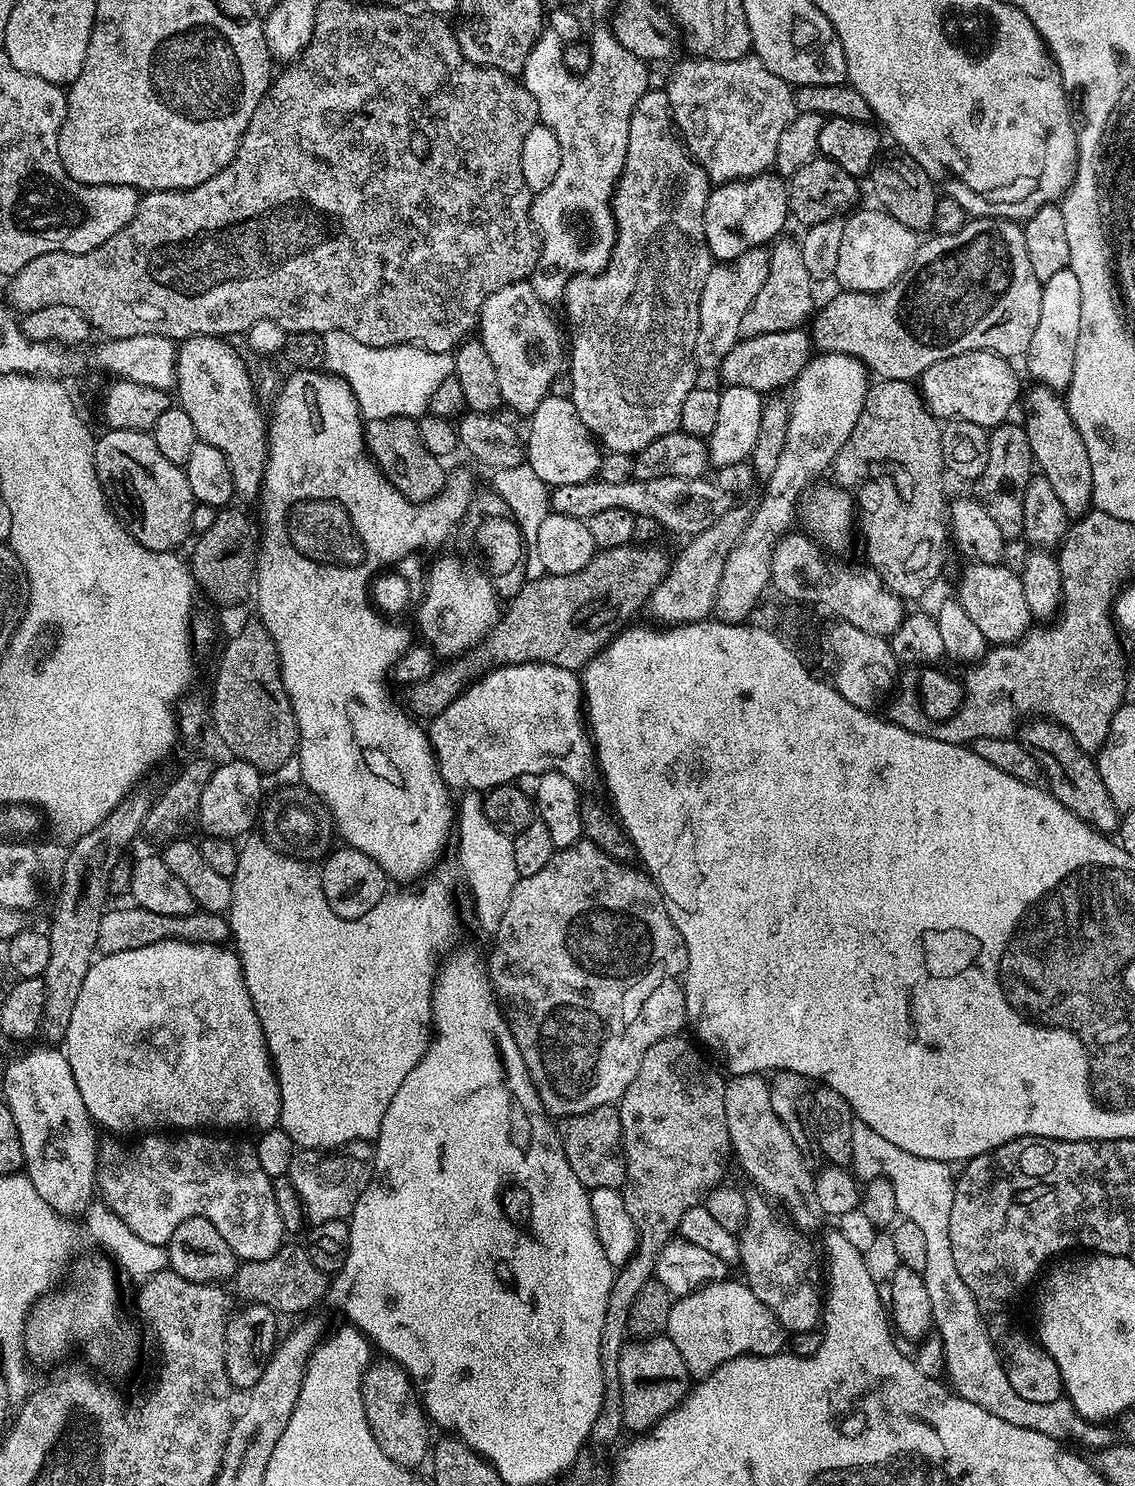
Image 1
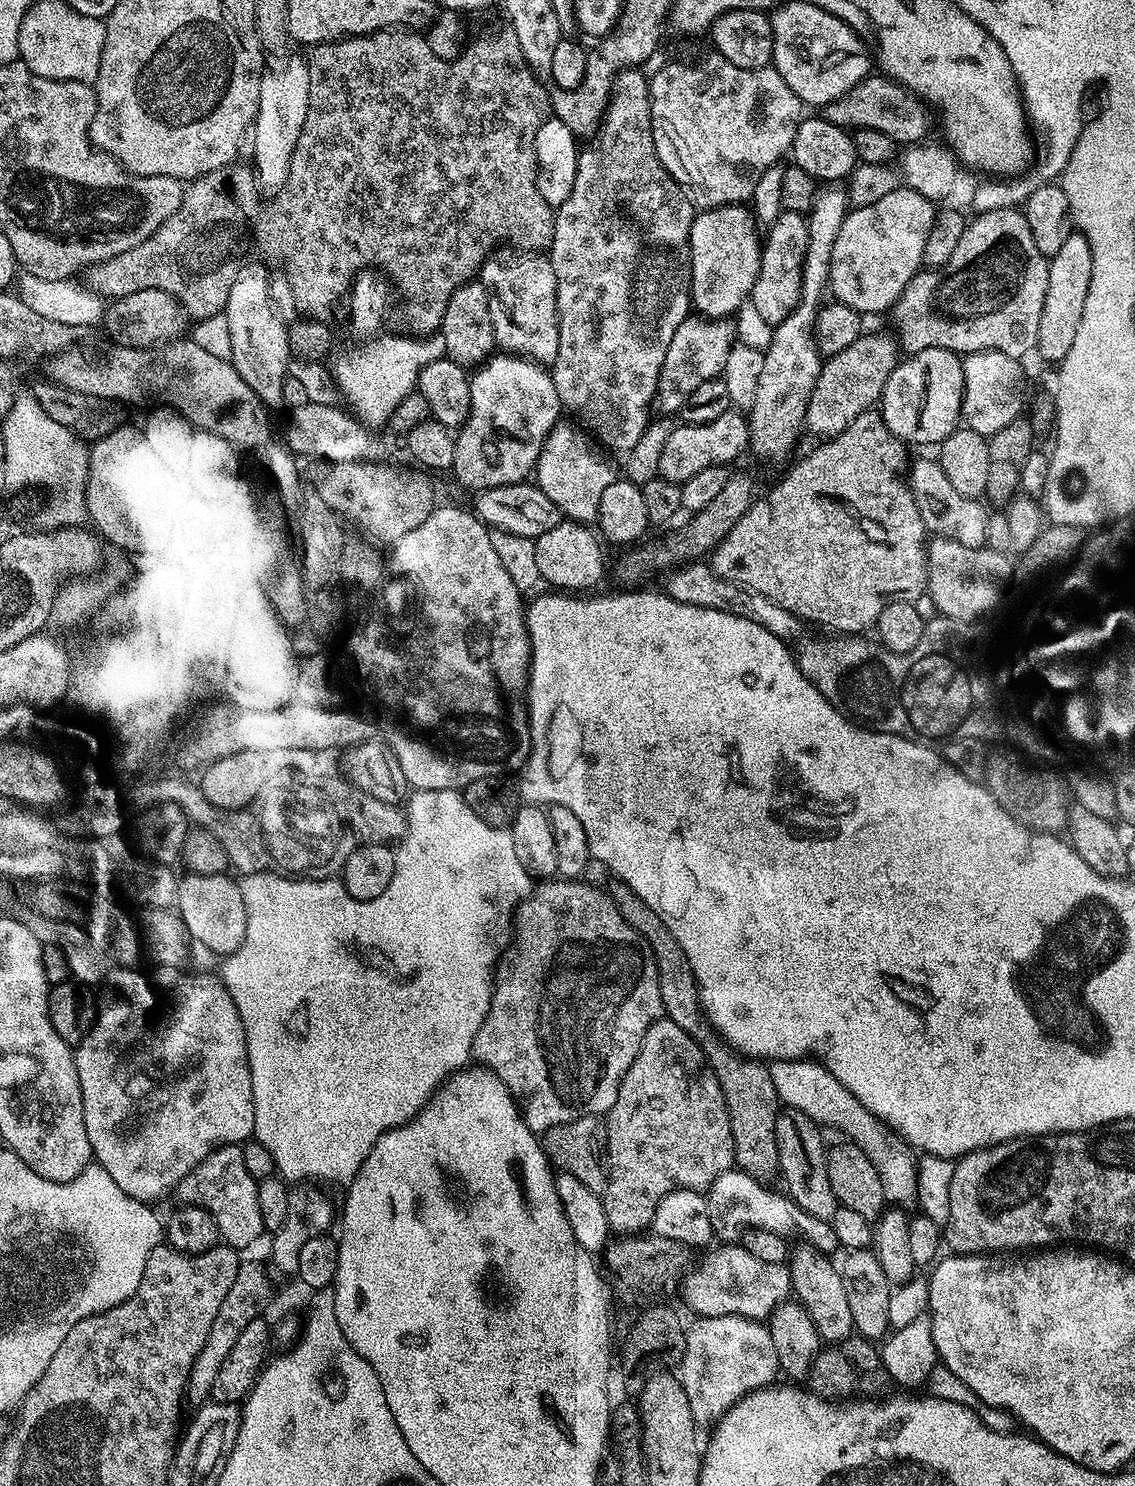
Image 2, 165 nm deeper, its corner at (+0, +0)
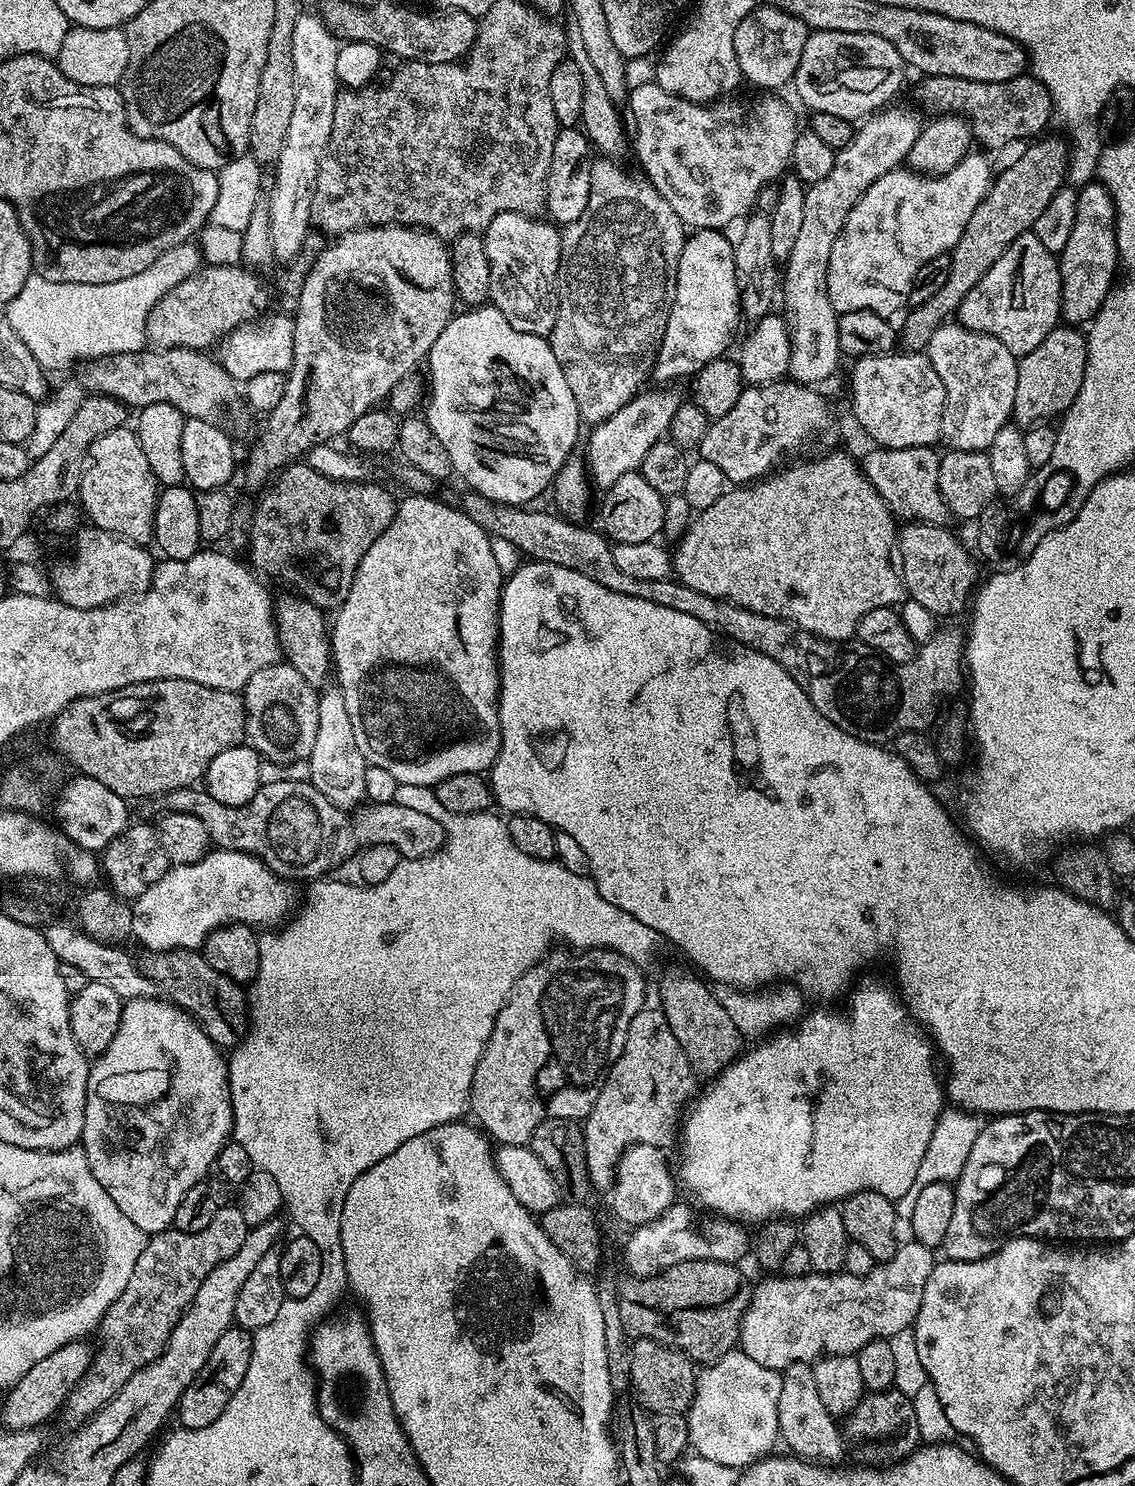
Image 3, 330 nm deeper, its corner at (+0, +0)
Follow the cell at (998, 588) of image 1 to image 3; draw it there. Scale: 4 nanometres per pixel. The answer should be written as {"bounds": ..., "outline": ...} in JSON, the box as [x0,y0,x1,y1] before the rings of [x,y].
{"bounds":[898,522,978,618],"outline":[[[908,522],[898,532],[898,571],[901,580],[904,581],[905,593],[914,602],[926,606],[937,618],[952,616],[969,607],[970,601],[978,587],[976,580],[976,564],[973,553],[960,545],[960,540],[952,532],[947,532],[947,527],[938,524],[926,524],[923,522]]]}

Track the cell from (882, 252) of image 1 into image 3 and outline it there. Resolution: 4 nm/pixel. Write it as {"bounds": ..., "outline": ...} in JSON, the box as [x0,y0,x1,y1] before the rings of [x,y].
{"bounds":[826,150,994,317],"outline":[[[973,150],[950,170],[941,176],[921,176],[901,166],[892,172],[882,174],[854,202],[854,210],[846,218],[838,238],[834,238],[834,251],[830,254],[830,266],[826,274],[826,290],[837,314],[854,310],[870,310],[879,316],[891,317],[900,307],[908,304],[908,295],[915,282],[915,276],[922,266],[932,259],[948,256],[952,247],[962,238],[970,214],[978,210],[982,198],[992,188],[994,171],[992,164],[980,150]]]}

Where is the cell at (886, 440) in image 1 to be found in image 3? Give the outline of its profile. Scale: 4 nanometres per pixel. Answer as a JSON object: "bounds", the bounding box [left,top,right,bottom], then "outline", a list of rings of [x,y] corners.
{"bounds":[674,452,905,641],"outline":[[[832,452],[829,456],[820,456],[817,460],[808,460],[805,464],[796,464],[793,468],[787,468],[780,470],[785,472],[777,471],[759,482],[729,487],[712,506],[697,511],[688,529],[675,545],[677,546],[674,548],[675,575],[686,586],[694,586],[694,590],[702,590],[702,594],[730,600],[758,614],[766,614],[779,620],[791,620],[803,632],[820,636],[823,640],[851,641],[856,634],[856,623],[866,614],[870,614],[870,610],[890,608],[899,605],[905,599],[904,581],[901,580],[897,565],[894,563],[894,549],[898,544],[897,517],[893,516],[886,502],[878,494],[878,490],[874,490],[872,483],[865,478],[863,467],[840,452]]]}

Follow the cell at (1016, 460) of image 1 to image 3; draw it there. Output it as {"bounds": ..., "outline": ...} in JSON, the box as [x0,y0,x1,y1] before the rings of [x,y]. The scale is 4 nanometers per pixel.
{"bounds":[1012,326,1088,429],"outline":[[[1058,326],[1018,360],[1018,390],[1014,390],[1012,420],[1021,429],[1034,428],[1038,424],[1055,421],[1074,402],[1078,390],[1082,390],[1082,378],[1086,374],[1088,341],[1085,333],[1076,326]]]}

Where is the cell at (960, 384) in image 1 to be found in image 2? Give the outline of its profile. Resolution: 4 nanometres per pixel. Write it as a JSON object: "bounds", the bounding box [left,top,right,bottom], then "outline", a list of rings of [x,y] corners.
{"bounds":[878,348,963,446],"outline":[[[927,348],[921,352],[913,352],[897,363],[890,378],[886,378],[886,386],[878,401],[878,411],[890,434],[903,440],[905,445],[938,446],[961,423],[963,397],[963,359],[945,348]]]}

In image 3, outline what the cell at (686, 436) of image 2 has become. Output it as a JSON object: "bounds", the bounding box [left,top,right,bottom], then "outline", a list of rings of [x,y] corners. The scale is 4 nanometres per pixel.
{"bounds":[698,378,836,486],"outline":[[[791,378],[745,387],[738,402],[734,402],[730,414],[722,414],[722,418],[709,423],[706,438],[702,438],[698,449],[699,459],[718,466],[726,480],[736,486],[751,484],[767,477],[773,469],[785,463],[783,460],[787,456],[794,455],[806,444],[816,440],[828,442],[833,438],[836,430],[834,416],[827,400],[818,392],[820,391],[809,385],[799,384]]]}

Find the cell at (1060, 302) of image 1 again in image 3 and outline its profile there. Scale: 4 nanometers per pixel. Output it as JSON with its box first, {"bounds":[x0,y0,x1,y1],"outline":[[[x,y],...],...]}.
{"bounds":[1058,182,1118,326],"outline":[[[1099,182],[1079,189],[1078,214],[1066,250],[1058,254],[1060,266],[1060,315],[1068,326],[1084,326],[1098,314],[1118,276],[1116,207],[1107,188]]]}

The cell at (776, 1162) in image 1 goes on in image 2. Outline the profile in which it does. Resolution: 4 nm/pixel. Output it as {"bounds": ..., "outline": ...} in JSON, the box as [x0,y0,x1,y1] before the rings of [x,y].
{"bounds":[786,1242,853,1342],"outline":[[[800,1242],[791,1249],[786,1267],[792,1274],[792,1292],[804,1305],[808,1317],[814,1322],[821,1341],[835,1342],[853,1335],[850,1306],[846,1302],[846,1286],[842,1282],[837,1265],[832,1265],[827,1255],[807,1242]]]}

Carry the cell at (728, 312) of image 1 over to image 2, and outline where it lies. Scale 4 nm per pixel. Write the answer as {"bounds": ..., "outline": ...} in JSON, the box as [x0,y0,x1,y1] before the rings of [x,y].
{"bounds":[655,314,737,414],"outline":[[[689,314],[682,322],[682,326],[678,326],[678,330],[674,330],[674,338],[670,338],[670,346],[666,350],[666,358],[662,362],[662,370],[658,378],[658,386],[656,387],[655,407],[661,408],[661,413],[676,414],[679,413],[680,407],[686,402],[686,398],[698,386],[702,386],[702,382],[710,382],[717,379],[723,373],[726,366],[726,358],[730,358],[730,350],[737,343],[736,328],[732,325],[733,321],[728,318],[719,320],[710,320],[701,318],[696,314]]]}

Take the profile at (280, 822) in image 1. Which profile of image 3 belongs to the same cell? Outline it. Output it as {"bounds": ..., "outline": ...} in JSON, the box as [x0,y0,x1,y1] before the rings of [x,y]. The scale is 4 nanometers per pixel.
{"bounds":[155,781,446,882],"outline":[[[278,781],[271,784],[261,784],[260,788],[242,806],[222,806],[222,802],[210,798],[210,794],[200,786],[170,790],[167,796],[155,801],[157,813],[167,811],[178,814],[194,814],[206,826],[206,834],[210,834],[213,845],[217,849],[244,852],[256,856],[264,862],[275,876],[289,882],[315,882],[327,877],[331,868],[344,864],[353,859],[361,850],[379,844],[392,844],[400,857],[406,860],[417,860],[432,856],[444,844],[446,833],[442,825],[422,814],[419,810],[410,810],[408,806],[396,803],[374,804],[365,802],[351,812],[330,802],[322,790],[318,790],[309,781]]]}

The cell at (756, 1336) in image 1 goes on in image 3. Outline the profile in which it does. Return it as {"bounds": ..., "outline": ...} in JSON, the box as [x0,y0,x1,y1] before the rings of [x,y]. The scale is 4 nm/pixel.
{"bounds":[686,1350,782,1470],"outline":[[[733,1350],[712,1364],[701,1367],[696,1377],[692,1405],[686,1413],[691,1451],[702,1458],[710,1458],[710,1462],[719,1462],[722,1466],[737,1470],[743,1470],[757,1460],[765,1459],[771,1453],[768,1451],[780,1440],[778,1394],[782,1394],[780,1372],[754,1362],[754,1358],[750,1358],[745,1352]]]}

